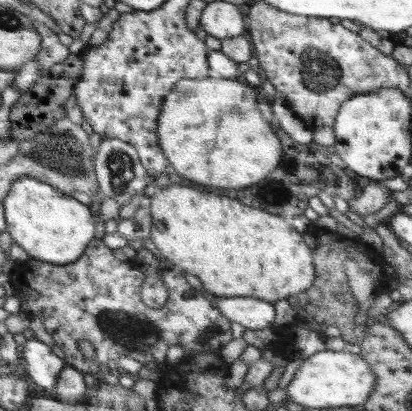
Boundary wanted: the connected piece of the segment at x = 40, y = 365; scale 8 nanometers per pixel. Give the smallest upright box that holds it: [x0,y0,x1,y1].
[22,338,67,393]

